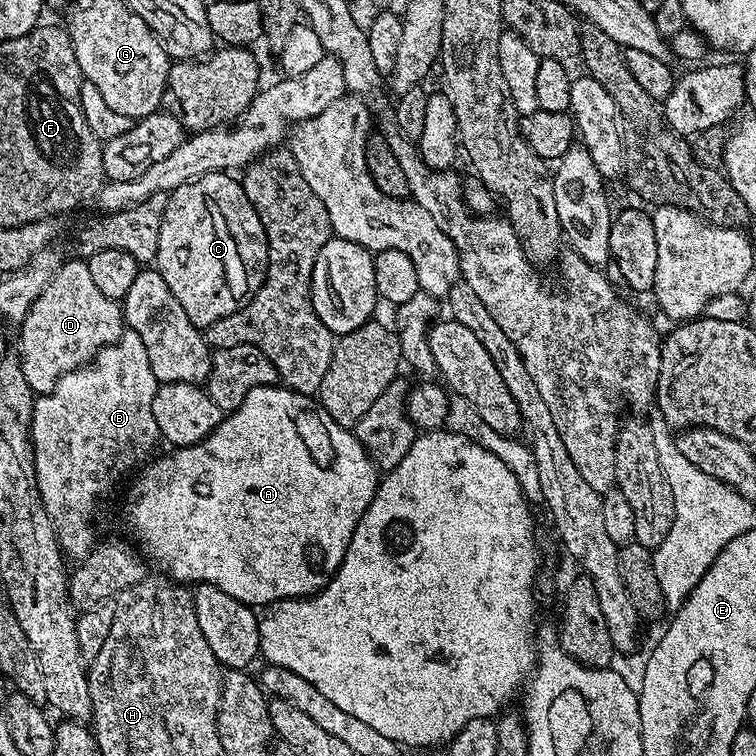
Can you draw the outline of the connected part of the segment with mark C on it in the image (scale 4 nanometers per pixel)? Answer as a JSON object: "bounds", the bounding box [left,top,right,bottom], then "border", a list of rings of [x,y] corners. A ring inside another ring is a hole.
{"bounds":[154,170,268,330],"border":[[[213,170],[186,181],[170,193],[162,214],[154,267],[166,278],[170,294],[174,294],[182,310],[186,310],[186,318],[201,330],[244,307],[262,286],[267,270],[268,243],[264,227],[243,183],[234,176],[224,170]]]}

